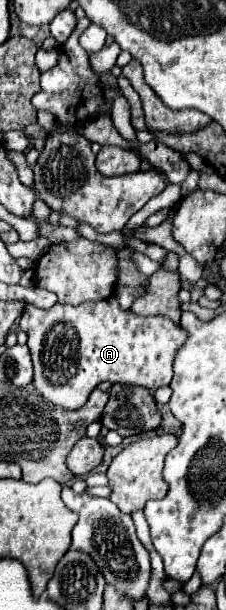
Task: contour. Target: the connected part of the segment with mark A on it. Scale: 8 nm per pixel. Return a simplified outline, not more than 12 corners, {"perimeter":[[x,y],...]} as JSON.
{"perimeter":[[115,297],[25,303],[37,391],[169,385],[187,331]]}

